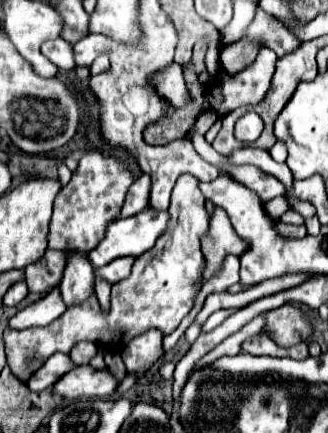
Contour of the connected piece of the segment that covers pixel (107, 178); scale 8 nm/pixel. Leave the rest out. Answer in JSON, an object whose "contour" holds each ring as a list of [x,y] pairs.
{"contour":[[[86,151],[76,171],[72,173],[70,183],[60,191],[60,197],[56,197],[48,233],[48,247],[62,251],[70,247],[84,253],[92,251],[104,239],[108,223],[118,219],[124,197],[132,183],[134,175],[122,159],[108,157],[100,151]]]}

